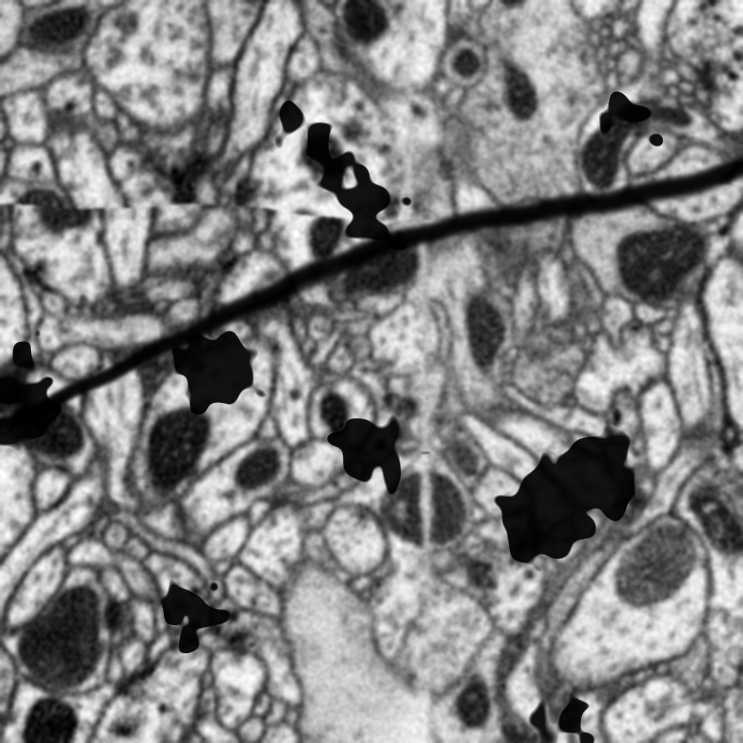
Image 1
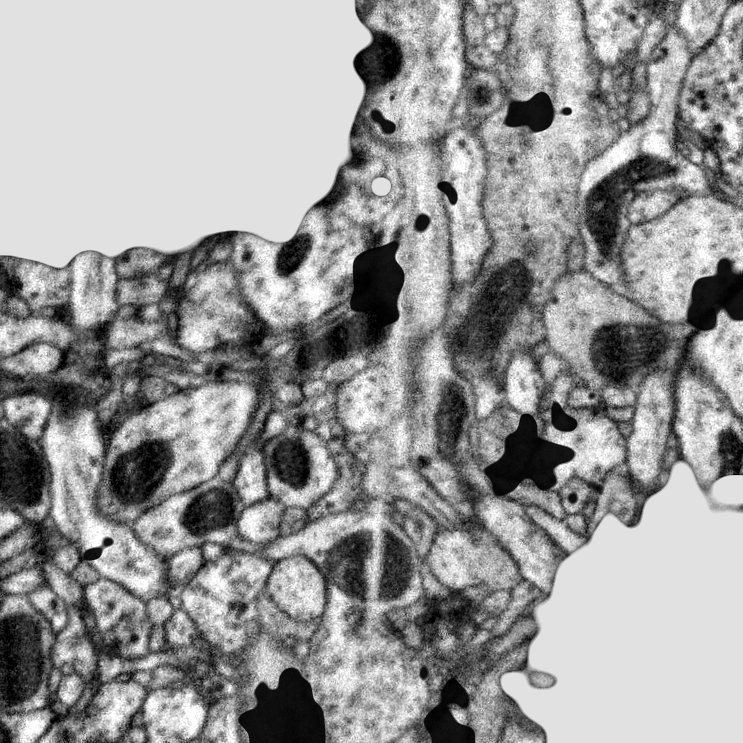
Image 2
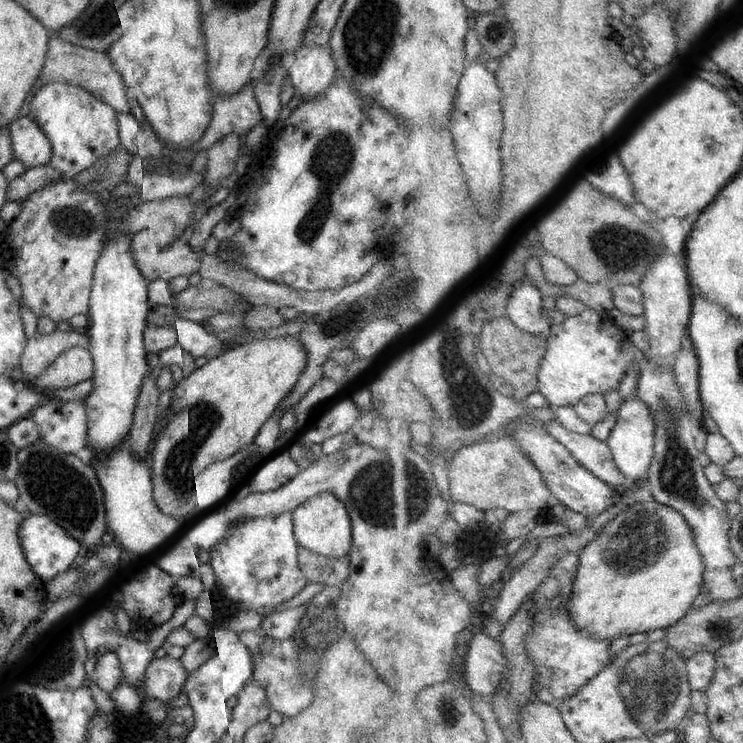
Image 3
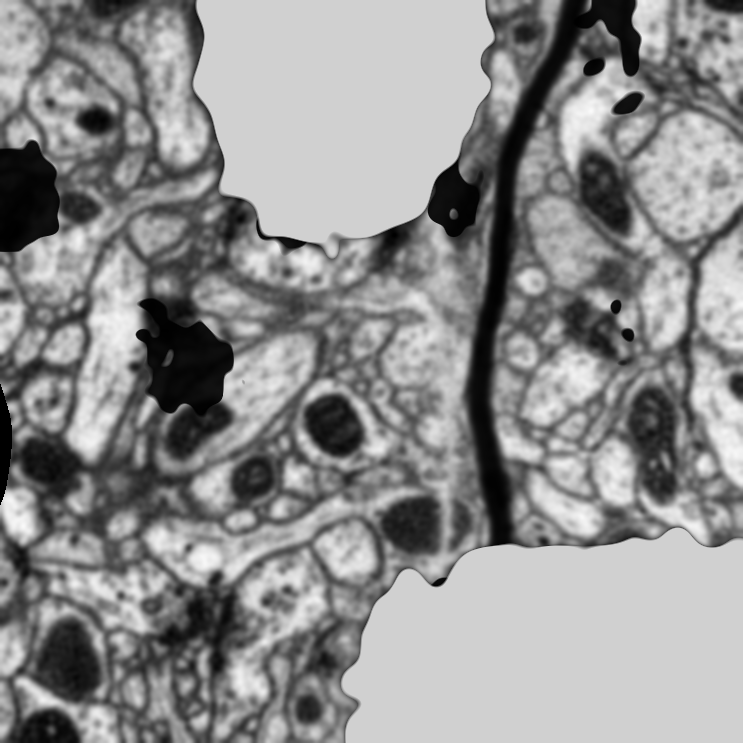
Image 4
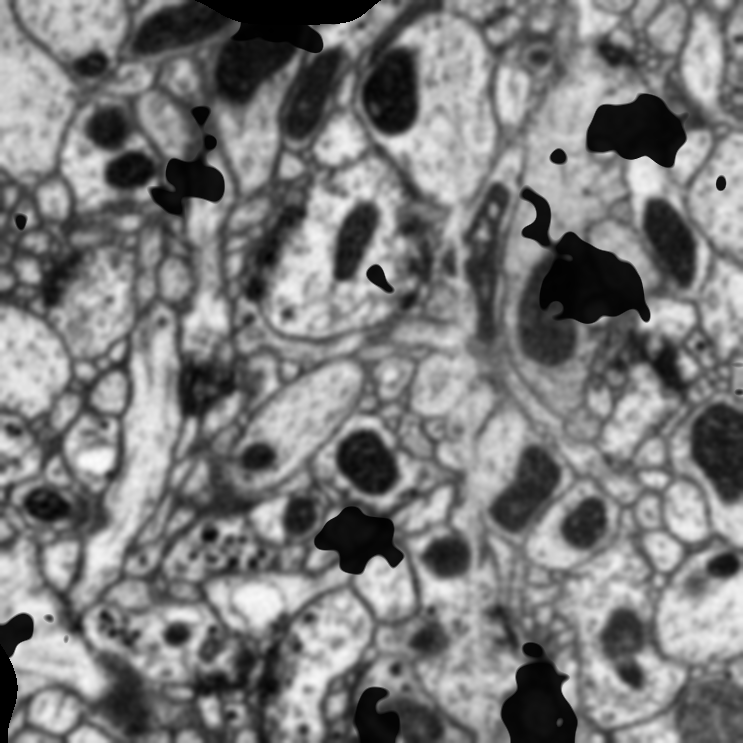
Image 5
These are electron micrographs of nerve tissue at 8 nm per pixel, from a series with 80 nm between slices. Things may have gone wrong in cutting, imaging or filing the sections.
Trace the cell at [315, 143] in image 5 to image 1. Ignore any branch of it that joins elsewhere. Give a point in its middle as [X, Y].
[304, 60]

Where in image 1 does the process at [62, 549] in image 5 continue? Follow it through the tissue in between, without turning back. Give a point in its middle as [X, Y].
[48, 487]

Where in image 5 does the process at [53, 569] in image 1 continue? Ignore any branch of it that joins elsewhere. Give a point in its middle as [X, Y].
[54, 712]

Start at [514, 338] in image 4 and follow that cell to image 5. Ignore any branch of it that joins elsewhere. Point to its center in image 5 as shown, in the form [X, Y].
[601, 400]

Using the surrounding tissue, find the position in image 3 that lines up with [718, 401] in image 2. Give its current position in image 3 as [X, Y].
[732, 302]

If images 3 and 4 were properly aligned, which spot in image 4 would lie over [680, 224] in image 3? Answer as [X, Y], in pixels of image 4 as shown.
[685, 250]

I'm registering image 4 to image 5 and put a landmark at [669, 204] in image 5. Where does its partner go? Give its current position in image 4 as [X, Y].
[610, 177]

